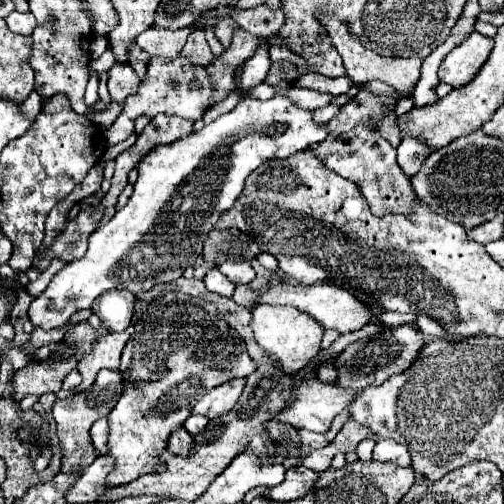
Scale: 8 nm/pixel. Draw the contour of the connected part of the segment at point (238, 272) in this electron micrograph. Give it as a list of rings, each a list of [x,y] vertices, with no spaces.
[[[226,261],[226,263],[220,263],[218,265],[218,269],[232,281],[232,283],[250,283],[254,277],[256,277],[256,273],[254,273],[254,269],[252,269],[252,265],[248,263],[248,261],[240,261],[240,263],[236,263],[236,261]]]

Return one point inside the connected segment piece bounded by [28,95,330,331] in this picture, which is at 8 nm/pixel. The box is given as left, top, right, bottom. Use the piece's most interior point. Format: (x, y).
(183, 189)

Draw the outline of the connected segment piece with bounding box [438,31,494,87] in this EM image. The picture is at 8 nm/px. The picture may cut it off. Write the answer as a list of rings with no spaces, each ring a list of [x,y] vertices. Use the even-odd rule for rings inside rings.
[[[472,31],[460,45],[456,45],[442,61],[438,69],[440,81],[452,85],[452,87],[462,87],[470,83],[470,77],[478,73],[478,67],[484,65],[486,57],[490,55],[494,41],[490,37],[480,35],[478,31]]]

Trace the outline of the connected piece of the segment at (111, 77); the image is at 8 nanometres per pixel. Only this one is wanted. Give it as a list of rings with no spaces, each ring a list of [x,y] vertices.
[[[116,63],[114,67],[110,67],[110,71],[108,71],[108,91],[110,91],[112,101],[126,101],[126,97],[130,93],[134,93],[134,89],[138,89],[138,81],[140,79],[130,65]]]

